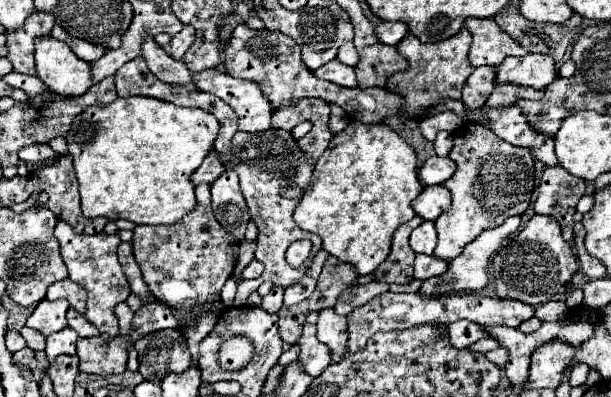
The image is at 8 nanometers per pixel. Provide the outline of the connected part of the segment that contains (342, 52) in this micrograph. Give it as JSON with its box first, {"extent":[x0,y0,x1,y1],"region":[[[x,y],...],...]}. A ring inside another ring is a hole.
{"extent":[337,42,358,66],"region":[[[344,42],[338,50],[337,58],[340,62],[348,64],[348,66],[356,66],[356,62],[358,62],[358,54],[356,54],[354,44],[352,44],[352,42]]]}

